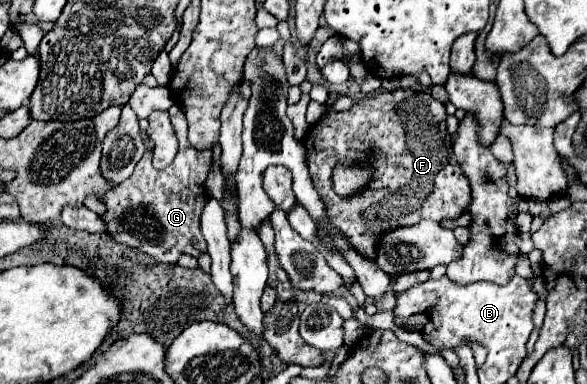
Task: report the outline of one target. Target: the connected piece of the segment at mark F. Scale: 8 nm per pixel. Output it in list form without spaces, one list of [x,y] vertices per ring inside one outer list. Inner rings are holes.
[[[399,89],[399,91],[383,91],[373,97],[361,99],[349,111],[331,113],[327,119],[313,125],[309,133],[303,137],[303,145],[307,147],[307,165],[311,179],[315,183],[317,193],[325,201],[329,219],[337,225],[337,229],[341,229],[347,235],[349,243],[367,257],[375,257],[379,233],[403,225],[415,225],[423,219],[431,221],[441,221],[445,217],[457,219],[469,205],[469,181],[451,151],[451,135],[445,125],[445,105],[433,99],[431,93],[427,91]],[[369,145],[373,149],[373,165],[377,167],[371,185],[367,185],[361,191],[361,195],[341,199],[331,189],[331,171],[335,163],[337,161],[351,163],[363,159],[365,149]]]

